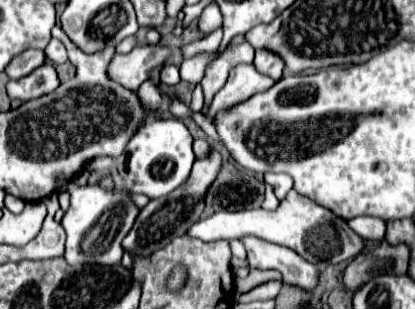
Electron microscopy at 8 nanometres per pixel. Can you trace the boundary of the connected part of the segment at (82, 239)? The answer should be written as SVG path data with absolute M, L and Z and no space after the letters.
M115 175L115 187L117 187L117 191L111 193L97 185L85 185L85 187L69 185L71 203L61 219L61 225L67 233L63 257L69 265L77 265L77 263L115 265L121 261L121 257L123 257L121 241L129 233L131 225L135 223L139 209L125 195L127 191L123 189L123 181L119 175Z

